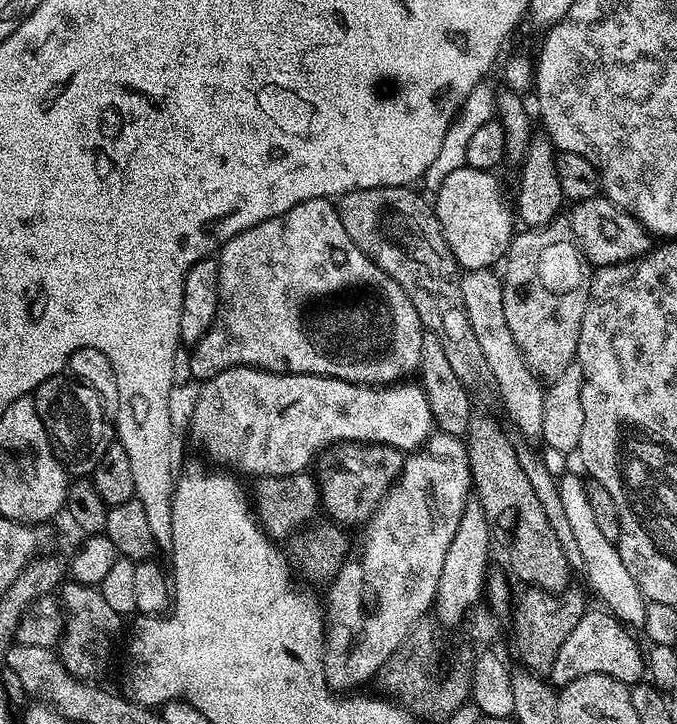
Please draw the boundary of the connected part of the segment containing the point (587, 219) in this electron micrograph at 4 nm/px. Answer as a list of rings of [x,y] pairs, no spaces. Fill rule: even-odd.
[[[601,194],[594,198],[577,200],[571,208],[572,213],[567,213],[566,216],[568,225],[572,228],[574,238],[588,263],[596,268],[636,260],[639,256],[646,256],[652,251],[653,237],[627,210],[610,202],[607,196]]]

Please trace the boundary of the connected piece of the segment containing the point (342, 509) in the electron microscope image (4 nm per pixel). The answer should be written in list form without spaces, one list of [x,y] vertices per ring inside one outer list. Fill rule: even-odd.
[[[334,444],[327,450],[320,453],[315,461],[314,468],[318,473],[320,495],[322,497],[322,508],[329,512],[331,519],[337,525],[352,530],[355,524],[364,526],[371,521],[372,513],[380,507],[384,501],[384,495],[392,489],[393,484],[400,479],[400,471],[406,459],[405,453],[391,448],[385,444]]]

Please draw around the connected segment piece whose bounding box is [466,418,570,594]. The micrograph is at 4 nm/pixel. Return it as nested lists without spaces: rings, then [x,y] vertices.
[[[473,419],[472,425],[466,433],[466,447],[468,449],[468,465],[472,471],[472,484],[474,487],[475,499],[480,501],[482,510],[486,514],[489,524],[492,525],[492,535],[498,548],[504,551],[512,572],[524,583],[524,586],[540,588],[542,591],[559,594],[569,587],[568,559],[558,542],[554,529],[550,522],[546,522],[546,514],[539,504],[534,490],[527,480],[522,464],[516,457],[517,445],[495,424],[492,420]]]

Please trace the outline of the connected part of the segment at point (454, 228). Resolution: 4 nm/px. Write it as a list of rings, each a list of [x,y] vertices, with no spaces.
[[[465,166],[446,178],[434,194],[436,217],[442,226],[446,246],[454,254],[456,263],[464,270],[482,270],[501,263],[502,257],[512,241],[514,208],[504,197],[504,188],[495,171],[483,172]]]

